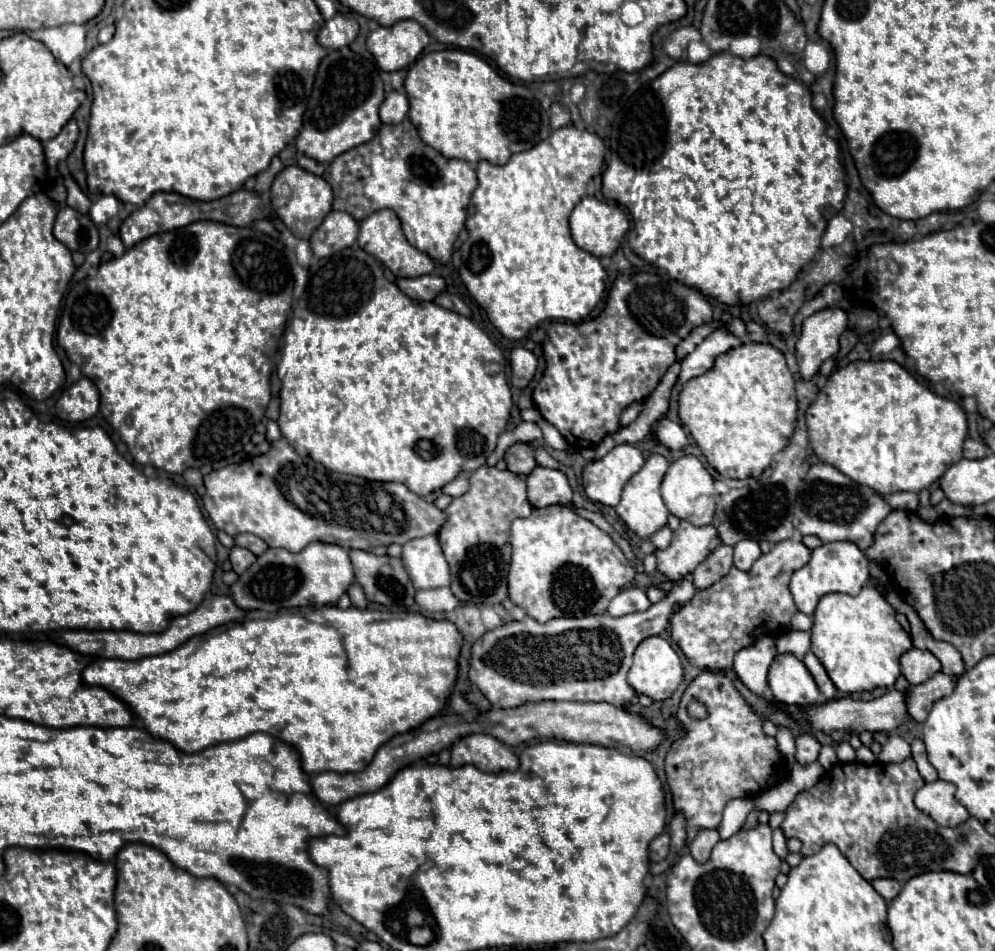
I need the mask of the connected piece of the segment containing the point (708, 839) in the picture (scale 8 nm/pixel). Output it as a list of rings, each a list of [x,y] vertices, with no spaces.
[[[701,829],[701,831],[697,833],[697,837],[693,839],[693,843],[689,845],[691,857],[693,857],[697,863],[709,861],[709,853],[711,853],[713,845],[717,845],[717,841],[719,841],[719,833],[717,833],[717,831]]]

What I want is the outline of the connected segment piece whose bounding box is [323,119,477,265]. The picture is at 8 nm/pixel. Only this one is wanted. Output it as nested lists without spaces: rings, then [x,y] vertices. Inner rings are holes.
[[[405,119],[399,125],[381,125],[379,133],[371,141],[339,155],[337,161],[333,159],[327,165],[323,177],[333,187],[333,195],[335,195],[333,209],[349,213],[355,221],[361,221],[379,209],[393,209],[401,219],[407,241],[415,249],[427,253],[433,261],[439,261],[443,265],[453,255],[453,245],[461,229],[465,227],[471,193],[477,187],[475,167],[461,159],[445,159],[439,151],[425,145],[417,137],[417,129],[411,125],[409,119]]]

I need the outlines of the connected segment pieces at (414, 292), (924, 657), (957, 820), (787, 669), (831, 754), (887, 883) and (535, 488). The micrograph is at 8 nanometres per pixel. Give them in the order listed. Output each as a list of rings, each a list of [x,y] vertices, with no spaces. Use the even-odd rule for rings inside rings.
[[[423,275],[423,277],[417,277],[417,279],[397,277],[395,285],[407,297],[417,299],[417,301],[433,301],[435,295],[445,291],[445,281],[443,281],[443,277],[437,277],[437,275]]]
[[[913,647],[901,655],[900,669],[903,677],[911,685],[919,685],[929,677],[933,677],[937,671],[941,671],[941,663],[933,653]]]
[[[941,779],[925,783],[915,795],[915,805],[943,827],[957,827],[969,819],[969,811],[955,799],[955,785]]]
[[[781,653],[773,659],[769,669],[769,689],[773,699],[783,705],[807,707],[821,699],[821,691],[817,689],[811,673],[791,653]]]
[[[823,745],[821,755],[817,759],[825,769],[831,769],[837,763],[837,755],[835,755],[835,747],[833,745]]]
[[[875,879],[871,883],[875,887],[875,891],[889,903],[893,897],[897,897],[897,893],[901,891],[901,885],[895,879]]]
[[[537,465],[527,477],[527,497],[533,507],[571,505],[573,491],[563,471]]]

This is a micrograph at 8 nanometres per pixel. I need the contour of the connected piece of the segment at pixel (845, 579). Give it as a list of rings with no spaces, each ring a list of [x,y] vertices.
[[[835,541],[835,543],[825,543],[817,549],[813,549],[811,561],[805,567],[793,571],[789,589],[791,589],[791,595],[795,599],[797,609],[805,615],[813,615],[817,601],[823,595],[835,593],[835,591],[847,593],[847,595],[857,595],[867,581],[869,581],[869,561],[867,561],[865,553],[853,543]]]

